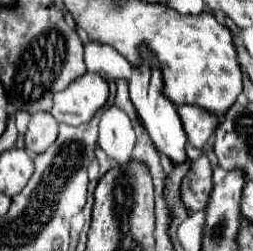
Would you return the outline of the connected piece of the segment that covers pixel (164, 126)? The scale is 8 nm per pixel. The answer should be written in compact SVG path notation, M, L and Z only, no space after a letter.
M143 50L143 56L145 56L143 66L133 68L133 76L129 80L131 102L135 104L135 110L143 122L143 126L147 128L155 148L161 154L165 154L173 164L183 164L183 162L187 162L187 136L181 126L181 118L175 110L175 104L169 98L165 98L161 92L161 86L163 86L161 72L155 66L151 66L151 54L147 50Z

